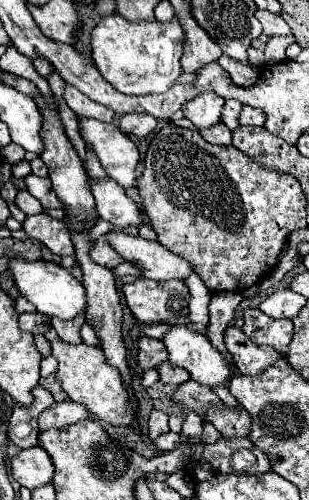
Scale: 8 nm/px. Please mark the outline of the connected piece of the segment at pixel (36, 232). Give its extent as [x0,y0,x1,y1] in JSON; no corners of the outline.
[23,212,75,256]

